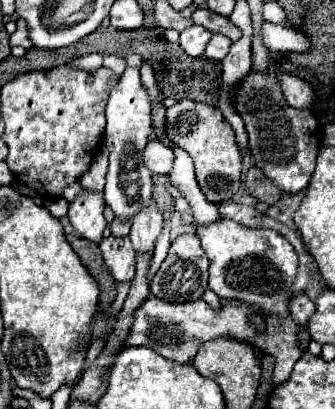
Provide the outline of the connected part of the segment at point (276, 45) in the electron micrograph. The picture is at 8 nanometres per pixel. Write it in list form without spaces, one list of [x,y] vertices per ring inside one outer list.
[[[262,22],[260,38],[262,38],[262,44],[270,52],[276,52],[276,50],[278,52],[292,52],[292,50],[306,52],[304,46],[308,46],[306,38],[302,38],[300,32],[296,32],[294,28],[272,24],[272,22]]]

